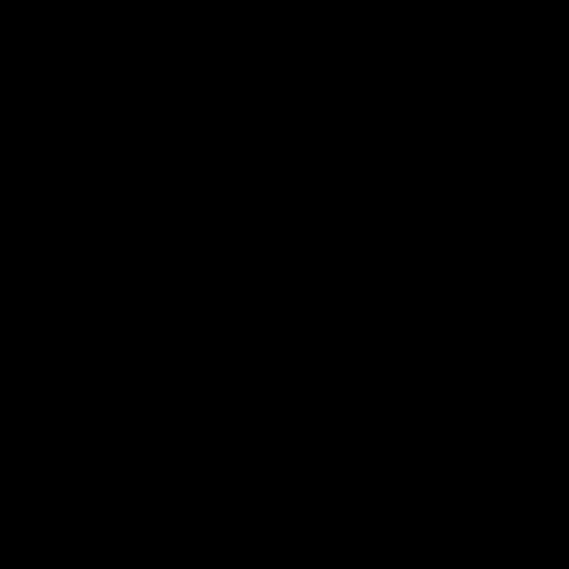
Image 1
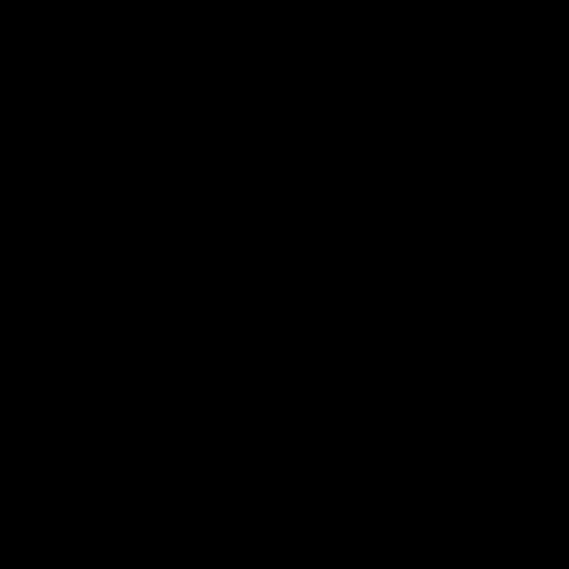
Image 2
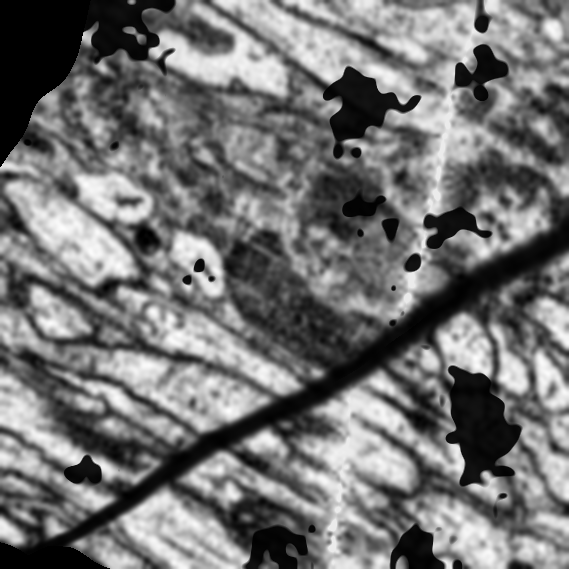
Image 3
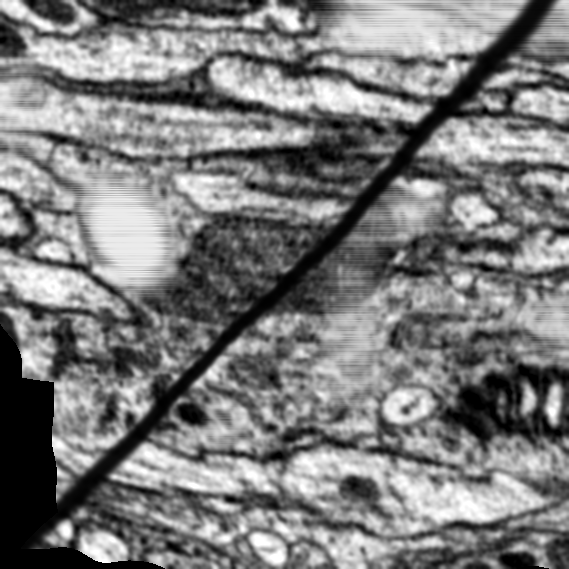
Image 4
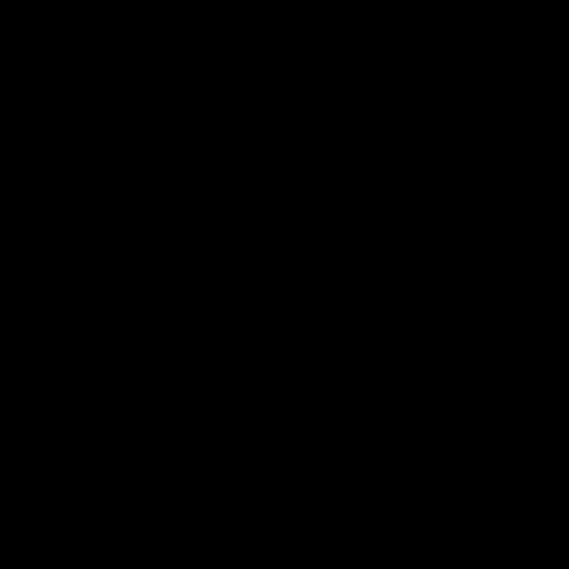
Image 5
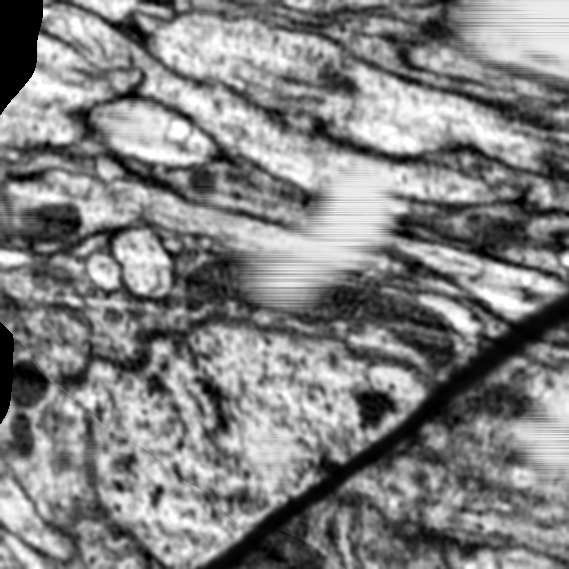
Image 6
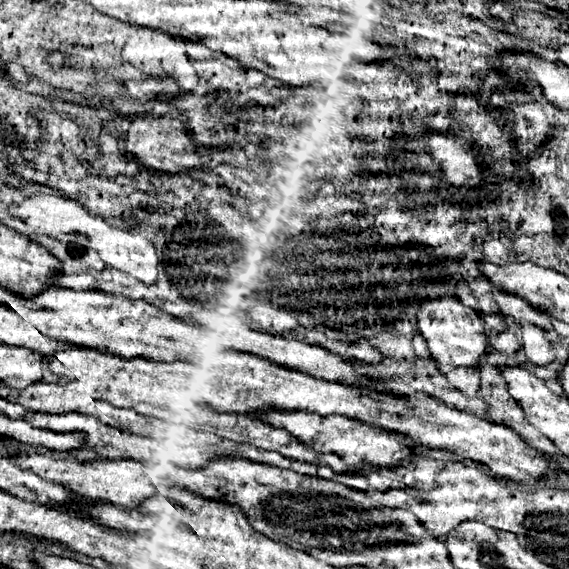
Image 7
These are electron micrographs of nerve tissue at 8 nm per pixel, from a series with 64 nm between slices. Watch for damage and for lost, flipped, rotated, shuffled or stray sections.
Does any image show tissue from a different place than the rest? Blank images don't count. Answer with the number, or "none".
none

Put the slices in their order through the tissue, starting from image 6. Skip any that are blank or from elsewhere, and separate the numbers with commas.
6, 3, 7, 4

